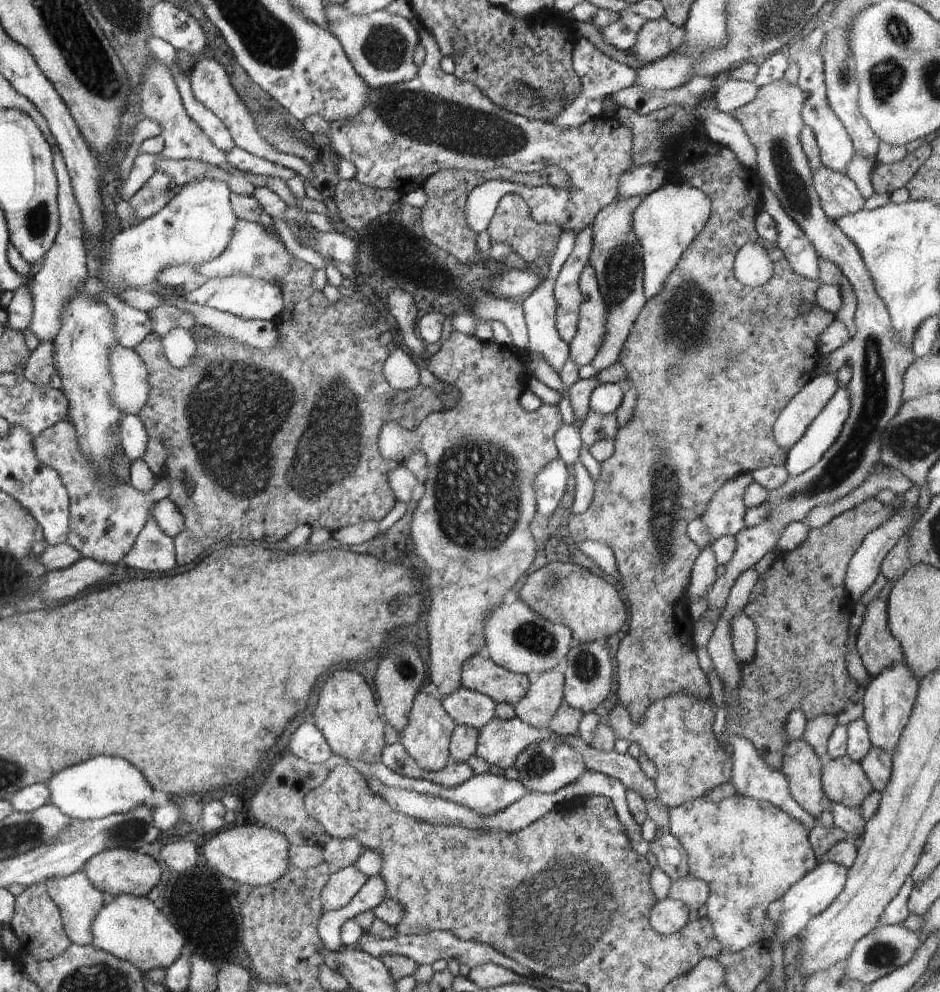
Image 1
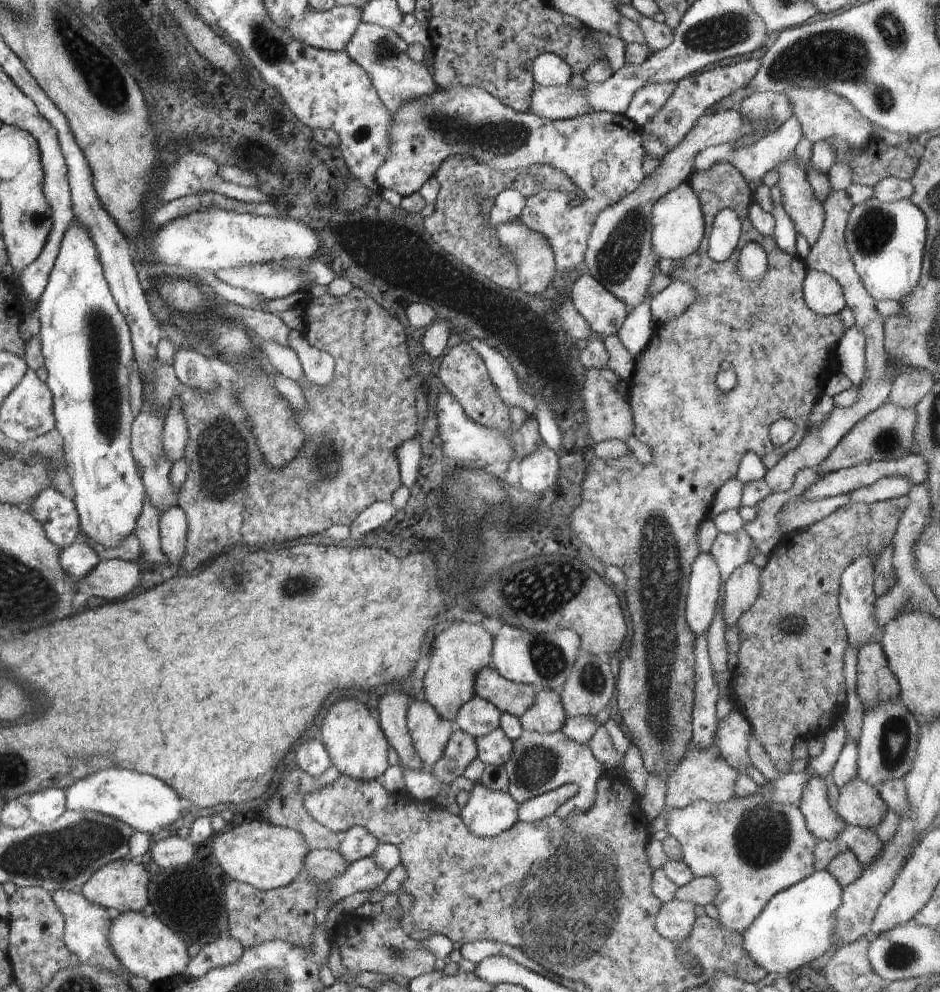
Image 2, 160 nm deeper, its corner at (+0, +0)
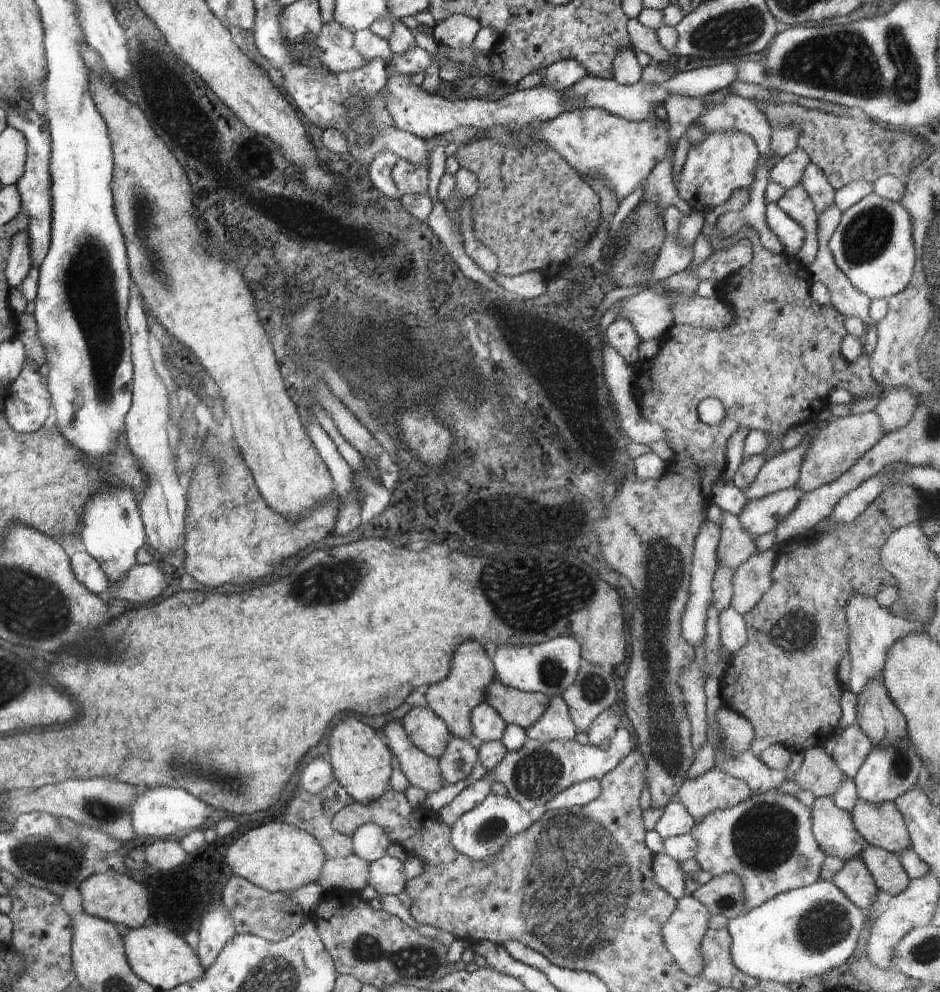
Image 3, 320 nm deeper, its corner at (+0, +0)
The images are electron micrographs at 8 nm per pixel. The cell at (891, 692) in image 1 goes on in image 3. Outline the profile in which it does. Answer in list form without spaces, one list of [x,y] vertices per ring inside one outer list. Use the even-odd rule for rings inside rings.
[[[907,736],[893,745],[873,745],[860,770],[853,778],[857,786],[857,793],[864,802],[875,805],[883,802],[894,802],[906,791],[917,786],[918,773],[924,766],[923,760],[915,751],[913,742]]]

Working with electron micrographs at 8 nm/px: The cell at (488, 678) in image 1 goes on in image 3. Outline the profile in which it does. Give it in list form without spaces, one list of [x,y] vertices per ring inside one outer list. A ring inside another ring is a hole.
[[[494,680],[485,692],[485,701],[502,717],[507,725],[518,725],[528,730],[548,708],[550,697],[542,693],[527,693]]]

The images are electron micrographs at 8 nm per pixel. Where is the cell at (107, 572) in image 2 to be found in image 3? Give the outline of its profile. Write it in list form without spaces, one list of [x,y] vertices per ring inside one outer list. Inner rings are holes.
[[[137,562],[119,585],[110,585],[110,597],[128,600],[132,604],[146,604],[162,596],[168,580],[168,573],[156,563],[141,565]]]

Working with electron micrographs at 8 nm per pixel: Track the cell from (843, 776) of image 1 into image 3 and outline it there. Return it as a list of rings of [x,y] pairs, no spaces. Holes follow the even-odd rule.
[[[859,798],[850,814],[858,834],[866,843],[895,855],[911,848],[903,816],[893,802],[875,805]]]

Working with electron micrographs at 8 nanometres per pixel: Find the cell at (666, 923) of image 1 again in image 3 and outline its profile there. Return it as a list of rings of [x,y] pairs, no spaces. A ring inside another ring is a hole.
[[[684,895],[678,899],[672,916],[663,924],[663,939],[670,954],[690,976],[704,970],[701,942],[709,929],[711,915],[694,895]]]

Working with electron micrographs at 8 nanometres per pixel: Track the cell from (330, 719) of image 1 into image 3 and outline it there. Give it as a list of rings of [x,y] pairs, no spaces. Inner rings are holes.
[[[346,718],[334,726],[327,752],[335,779],[356,803],[367,805],[377,801],[390,788],[392,752],[381,732],[356,718]]]

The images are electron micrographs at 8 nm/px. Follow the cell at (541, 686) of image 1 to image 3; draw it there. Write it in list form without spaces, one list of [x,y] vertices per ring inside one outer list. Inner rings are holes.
[[[561,696],[550,698],[544,714],[527,730],[527,737],[539,743],[578,738],[568,705]]]

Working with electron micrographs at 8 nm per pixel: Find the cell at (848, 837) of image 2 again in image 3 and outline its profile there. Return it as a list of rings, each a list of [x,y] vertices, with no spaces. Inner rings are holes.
[[[866,843],[860,856],[873,876],[875,885],[880,891],[895,897],[905,891],[911,879],[902,868],[898,856],[880,847]]]

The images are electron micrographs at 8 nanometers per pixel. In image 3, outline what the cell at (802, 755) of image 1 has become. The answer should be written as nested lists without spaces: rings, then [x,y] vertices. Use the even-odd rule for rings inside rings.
[[[817,798],[810,808],[816,842],[828,857],[844,862],[860,858],[865,840],[858,834],[851,814],[838,808],[832,798]]]

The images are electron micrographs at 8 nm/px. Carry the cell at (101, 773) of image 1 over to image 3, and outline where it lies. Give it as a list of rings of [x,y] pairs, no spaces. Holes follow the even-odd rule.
[[[154,787],[153,789],[140,789],[141,793],[131,806],[131,821],[133,829],[138,836],[146,838],[175,838],[177,832],[189,832],[189,830],[198,829],[199,826],[216,818],[216,813],[212,808],[208,808],[204,802],[196,800],[184,790],[176,788]]]

